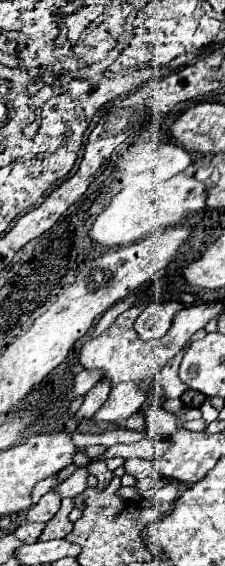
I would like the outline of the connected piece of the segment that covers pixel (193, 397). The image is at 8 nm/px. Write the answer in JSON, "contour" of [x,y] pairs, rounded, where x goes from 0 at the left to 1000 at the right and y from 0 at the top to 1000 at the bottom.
{"contour":[[[840,687],[809,700],[809,710],[840,721],[884,721],[911,708],[916,700],[898,694]]]}

